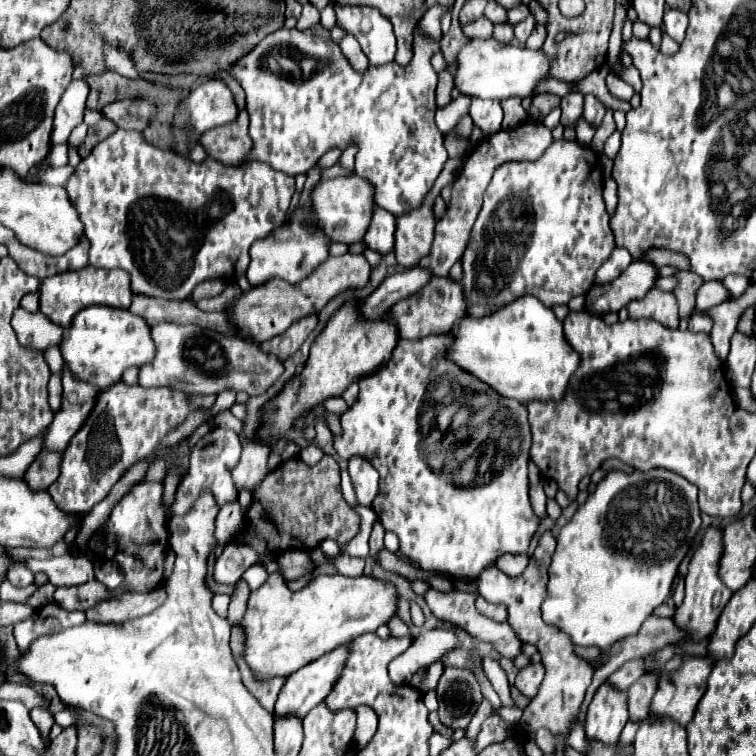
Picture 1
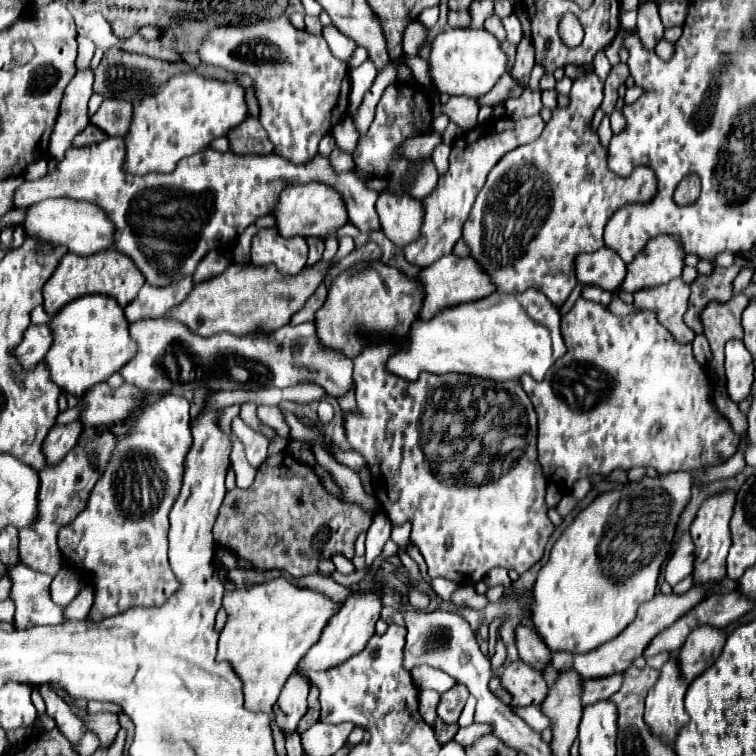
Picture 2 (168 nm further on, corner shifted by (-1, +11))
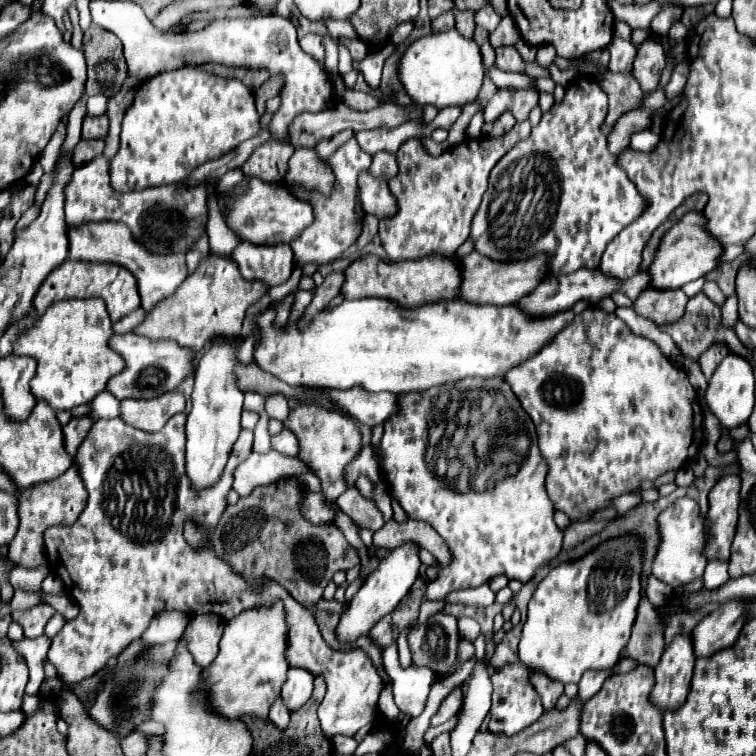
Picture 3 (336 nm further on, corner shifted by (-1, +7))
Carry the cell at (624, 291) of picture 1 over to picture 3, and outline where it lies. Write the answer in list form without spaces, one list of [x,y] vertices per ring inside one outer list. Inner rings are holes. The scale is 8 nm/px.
[[[690,212],[682,216],[662,238],[660,246],[654,252],[654,260],[648,266],[648,276],[650,276],[650,286],[654,288],[682,288],[684,284],[706,276],[714,266],[718,256],[722,254],[722,248],[714,244],[714,238],[702,228],[706,220],[702,220],[700,212]]]

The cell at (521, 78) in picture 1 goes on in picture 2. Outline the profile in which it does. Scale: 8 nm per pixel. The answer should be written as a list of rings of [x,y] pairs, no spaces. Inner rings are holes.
[[[450,28],[440,32],[430,42],[430,80],[440,94],[480,98],[498,82],[506,72],[506,54],[500,50],[500,42],[486,30],[476,28]]]

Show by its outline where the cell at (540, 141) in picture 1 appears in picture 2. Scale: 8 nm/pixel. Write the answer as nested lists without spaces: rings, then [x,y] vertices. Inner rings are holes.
[[[538,114],[530,118],[522,118],[522,120],[512,120],[504,116],[504,118],[494,118],[484,124],[478,124],[474,130],[464,132],[460,138],[456,138],[450,150],[448,172],[440,176],[436,190],[422,200],[422,206],[424,206],[422,232],[416,242],[402,248],[404,258],[410,264],[416,264],[418,268],[428,268],[438,258],[452,254],[456,240],[462,236],[462,224],[466,222],[470,208],[486,182],[488,172],[506,152],[522,144],[534,142],[542,134],[542,130],[544,130],[544,120]]]

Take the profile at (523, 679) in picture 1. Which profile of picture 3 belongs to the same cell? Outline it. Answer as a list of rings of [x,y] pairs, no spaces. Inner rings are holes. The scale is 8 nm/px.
[[[520,662],[518,664],[506,664],[500,670],[496,670],[492,674],[492,686],[494,686],[492,708],[490,708],[492,718],[488,724],[488,728],[492,732],[502,732],[506,736],[512,736],[512,734],[520,732],[522,728],[530,726],[534,720],[538,720],[538,716],[544,712],[542,700],[528,680],[528,668],[522,666]]]

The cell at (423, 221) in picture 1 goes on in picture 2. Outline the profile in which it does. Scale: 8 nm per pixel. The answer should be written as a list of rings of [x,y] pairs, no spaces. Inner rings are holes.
[[[382,190],[376,208],[380,226],[396,248],[404,248],[418,238],[422,226],[422,204],[418,200],[408,194]]]

